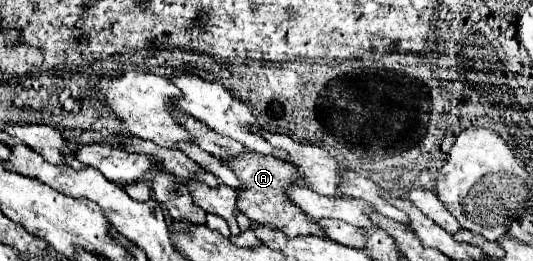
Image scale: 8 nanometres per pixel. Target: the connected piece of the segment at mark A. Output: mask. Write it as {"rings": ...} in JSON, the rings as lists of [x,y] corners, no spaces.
{"rings":[[[240,153],[234,155],[226,161],[222,161],[224,167],[232,169],[236,173],[236,177],[242,181],[242,187],[238,189],[238,209],[254,223],[258,225],[268,225],[274,229],[284,231],[288,237],[298,237],[298,235],[320,235],[324,237],[324,233],[318,229],[318,225],[300,209],[296,209],[296,205],[292,205],[290,201],[286,201],[284,187],[288,185],[296,185],[296,169],[292,169],[292,165],[288,165],[288,161],[276,159],[276,157],[266,157],[260,153]]]}

